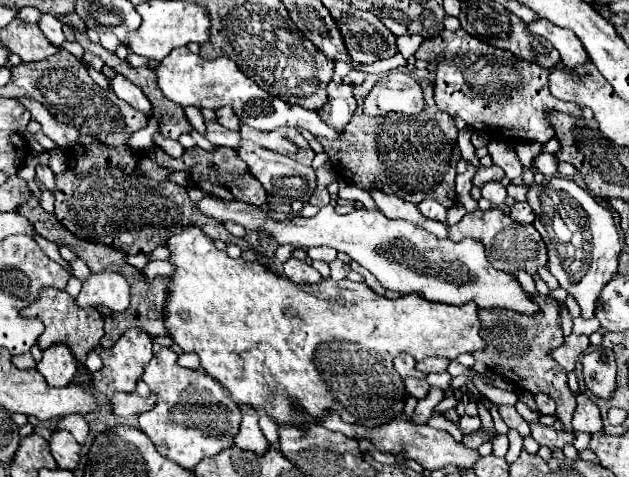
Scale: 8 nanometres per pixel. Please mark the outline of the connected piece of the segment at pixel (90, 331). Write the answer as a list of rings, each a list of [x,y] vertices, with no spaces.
[[[43,288],[43,292],[39,292],[39,300],[23,308],[21,314],[25,318],[33,316],[33,318],[43,320],[45,332],[37,338],[37,346],[41,350],[47,350],[51,344],[61,342],[61,344],[67,344],[71,352],[75,354],[75,358],[81,362],[85,362],[87,352],[93,350],[99,344],[99,338],[103,336],[103,316],[95,308],[79,308],[75,304],[75,298],[59,288]]]

